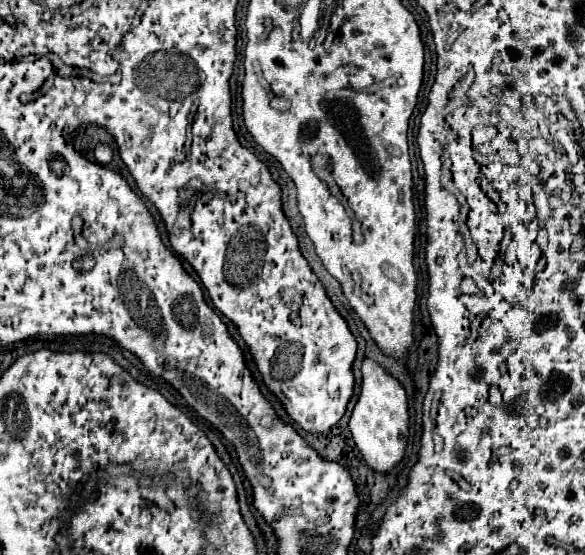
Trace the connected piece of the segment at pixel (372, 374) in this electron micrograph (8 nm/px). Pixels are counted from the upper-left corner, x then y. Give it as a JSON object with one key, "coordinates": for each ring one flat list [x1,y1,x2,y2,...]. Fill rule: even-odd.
{"coordinates":[[364,358,360,372,362,372,360,398,352,410,348,428,368,466,374,468,376,472,388,472,400,462,406,448,408,436,406,392,400,386,400,382,394,376,390,376,376,360]]}

